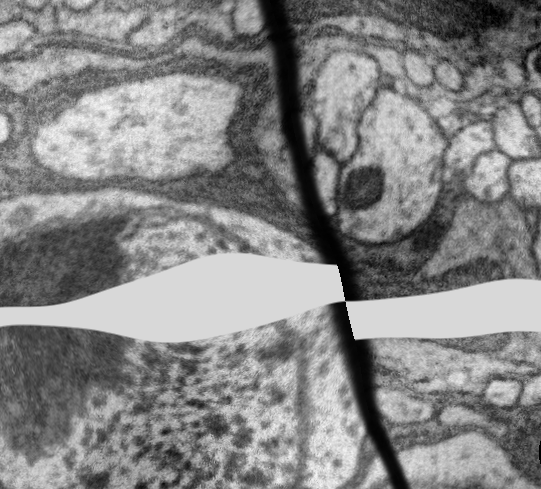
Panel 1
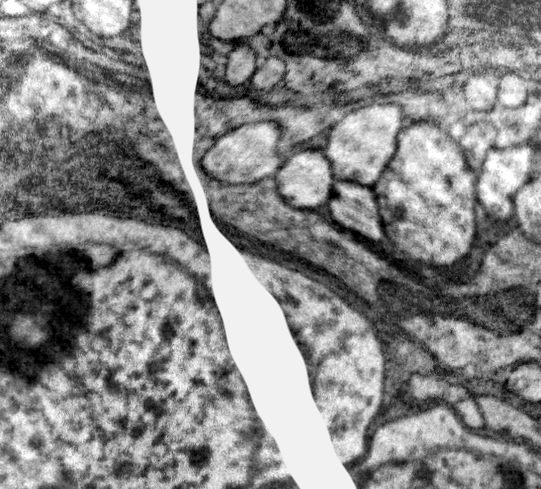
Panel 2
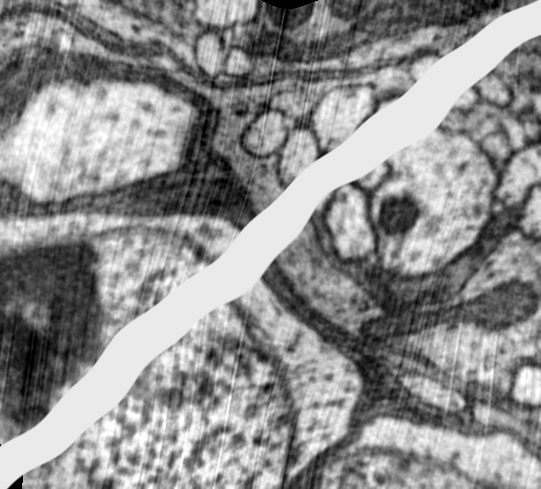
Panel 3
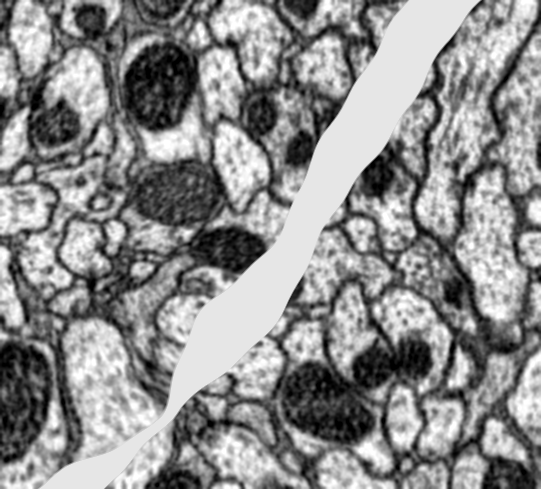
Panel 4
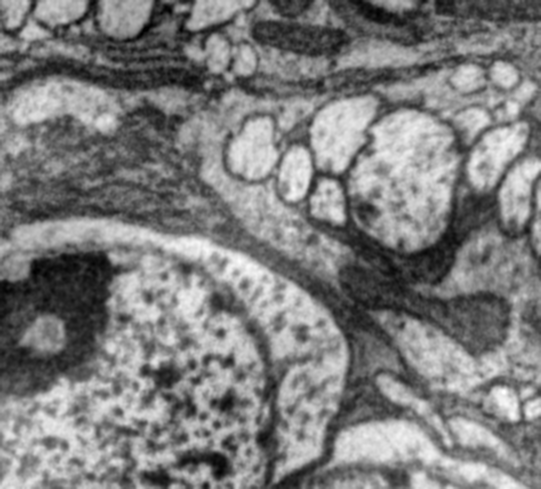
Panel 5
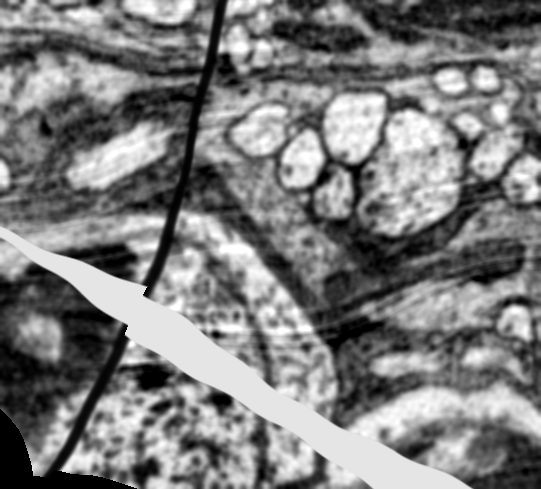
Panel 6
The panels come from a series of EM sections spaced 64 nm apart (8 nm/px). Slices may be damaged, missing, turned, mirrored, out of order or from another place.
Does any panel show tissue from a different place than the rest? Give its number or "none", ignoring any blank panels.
4

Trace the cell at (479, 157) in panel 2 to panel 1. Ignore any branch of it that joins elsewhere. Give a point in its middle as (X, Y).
(448, 125)

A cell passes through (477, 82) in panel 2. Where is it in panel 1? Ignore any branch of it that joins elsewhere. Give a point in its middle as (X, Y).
(418, 71)

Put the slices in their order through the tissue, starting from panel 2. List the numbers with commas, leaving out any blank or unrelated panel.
2, 5, 6, 3, 1

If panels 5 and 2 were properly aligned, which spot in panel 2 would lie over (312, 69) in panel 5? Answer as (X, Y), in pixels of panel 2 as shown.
(343, 74)

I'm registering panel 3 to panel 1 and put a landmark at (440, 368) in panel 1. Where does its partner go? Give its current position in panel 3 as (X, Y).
(473, 350)

